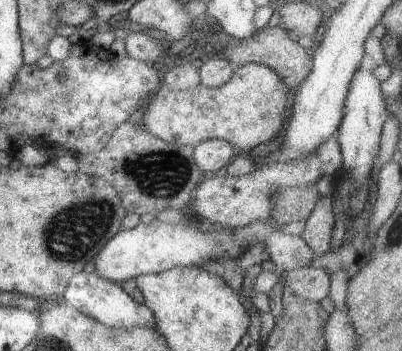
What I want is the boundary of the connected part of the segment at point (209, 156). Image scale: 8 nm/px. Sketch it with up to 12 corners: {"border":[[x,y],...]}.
{"border":[[211,138],[192,149],[204,175],[213,175],[233,158],[225,140]]}

